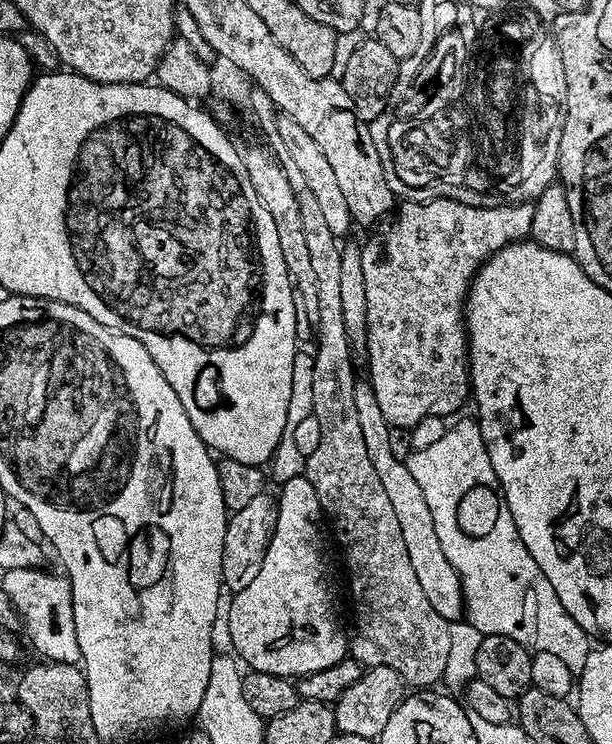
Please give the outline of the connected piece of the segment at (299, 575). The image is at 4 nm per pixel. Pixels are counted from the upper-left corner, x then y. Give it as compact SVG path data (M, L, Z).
M303 475L296 476L292 480L288 480L281 485L279 489L281 496L277 497L276 503L276 520L272 527L271 540L267 544L266 554L263 555L262 566L258 570L258 574L254 576L249 586L244 587L239 592L233 593L228 610L226 612L226 634L230 640L231 646L234 648L233 653L243 662L248 664L248 668L253 672L266 673L268 675L279 676L281 678L299 678L310 673L316 673L318 670L329 669L345 659L348 652L348 640L346 636L338 630L336 616L334 614L334 606L330 603L330 592L324 580L324 558L318 544L320 534L312 516L312 508L314 512L313 502L313 486L307 477Z

